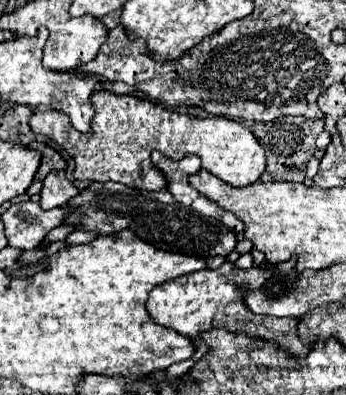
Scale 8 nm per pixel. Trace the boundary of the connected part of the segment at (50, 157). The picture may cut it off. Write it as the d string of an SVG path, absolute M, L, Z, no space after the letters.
M32 143L30 147L32 147L32 149L38 149L38 151L42 153L42 163L40 163L40 169L38 169L38 173L36 173L36 181L44 181L50 171L66 169L66 161L64 161L64 159L60 157L60 153L56 153L50 145Z

